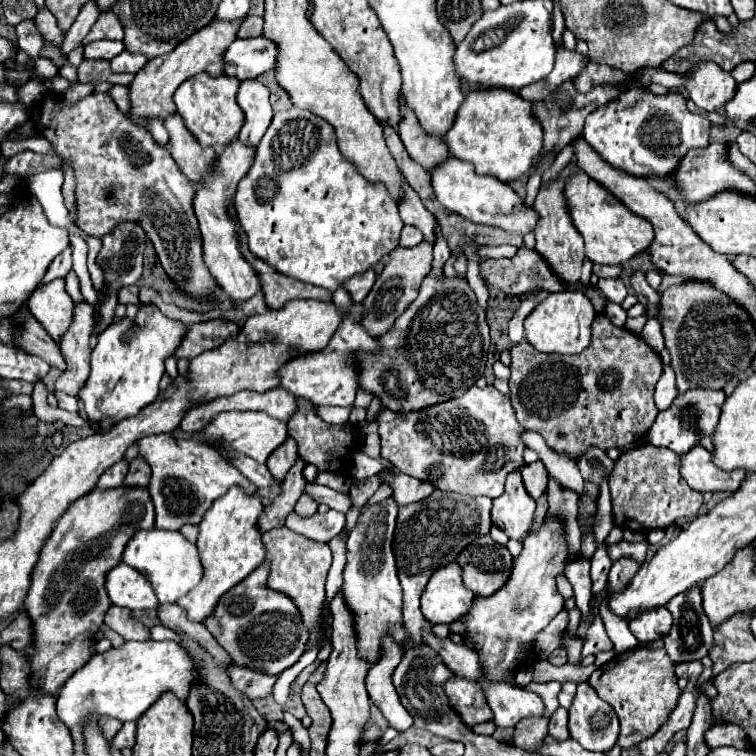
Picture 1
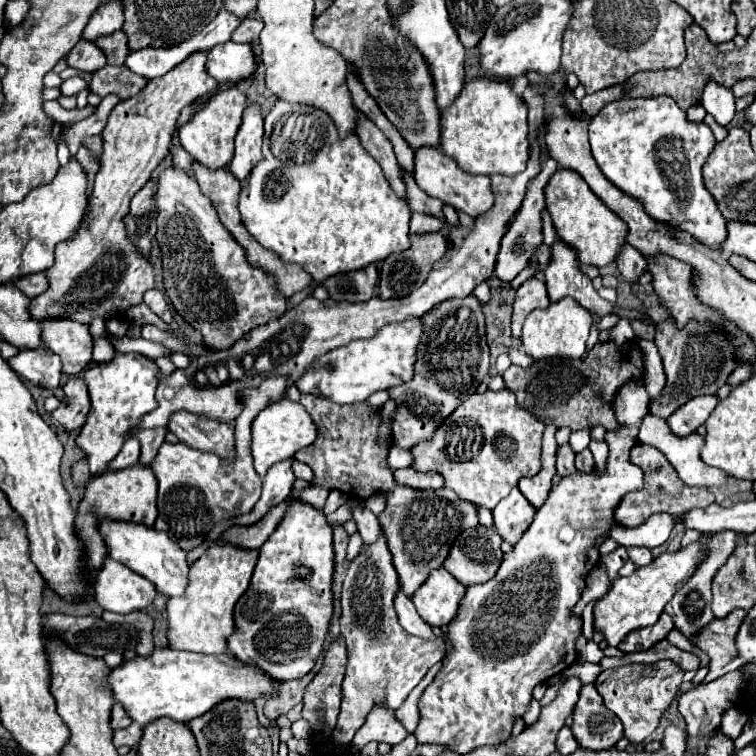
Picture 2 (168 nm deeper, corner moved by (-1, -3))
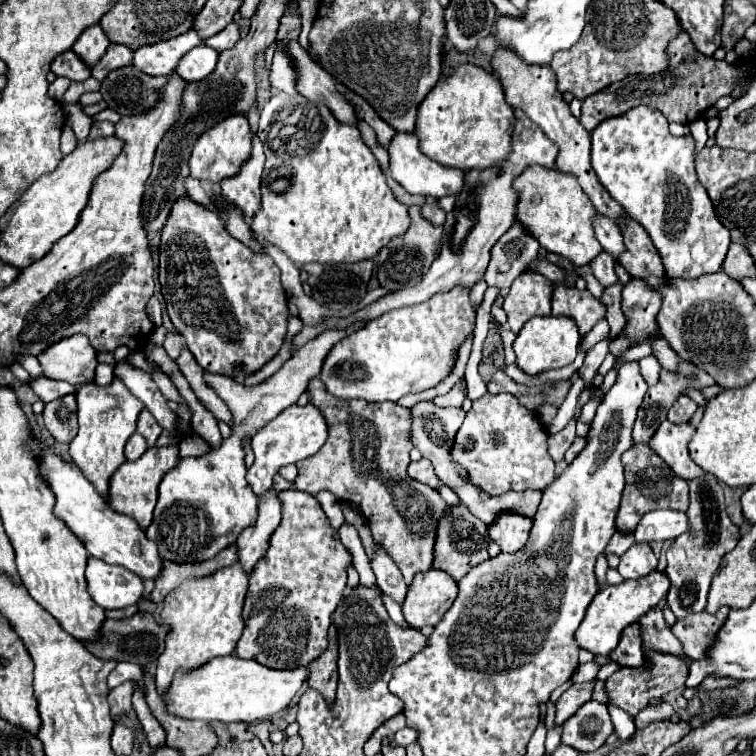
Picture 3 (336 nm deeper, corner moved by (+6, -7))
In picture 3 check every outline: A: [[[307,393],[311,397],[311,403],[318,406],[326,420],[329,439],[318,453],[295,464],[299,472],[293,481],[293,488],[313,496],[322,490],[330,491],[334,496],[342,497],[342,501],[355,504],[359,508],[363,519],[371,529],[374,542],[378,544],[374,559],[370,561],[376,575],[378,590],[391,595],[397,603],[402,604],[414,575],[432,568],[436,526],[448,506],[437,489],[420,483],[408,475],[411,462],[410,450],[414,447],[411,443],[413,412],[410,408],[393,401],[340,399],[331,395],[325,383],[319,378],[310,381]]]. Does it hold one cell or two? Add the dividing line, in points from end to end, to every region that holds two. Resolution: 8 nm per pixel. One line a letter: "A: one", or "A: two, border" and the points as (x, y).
A: two, border (378, 545), (391, 558), (407, 585)

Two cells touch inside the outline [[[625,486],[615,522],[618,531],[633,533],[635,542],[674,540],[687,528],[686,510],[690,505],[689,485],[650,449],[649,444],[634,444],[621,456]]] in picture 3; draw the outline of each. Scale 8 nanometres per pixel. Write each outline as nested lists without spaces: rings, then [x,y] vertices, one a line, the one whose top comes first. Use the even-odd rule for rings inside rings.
[[[634,444],[621,456],[624,467],[625,486],[615,522],[618,531],[633,533],[644,514],[653,510],[670,509],[686,512],[690,505],[689,485],[680,479],[670,466],[650,449],[649,444]]]
[[[670,509],[650,511],[640,519],[633,531],[635,542],[674,540],[687,528],[685,512]]]

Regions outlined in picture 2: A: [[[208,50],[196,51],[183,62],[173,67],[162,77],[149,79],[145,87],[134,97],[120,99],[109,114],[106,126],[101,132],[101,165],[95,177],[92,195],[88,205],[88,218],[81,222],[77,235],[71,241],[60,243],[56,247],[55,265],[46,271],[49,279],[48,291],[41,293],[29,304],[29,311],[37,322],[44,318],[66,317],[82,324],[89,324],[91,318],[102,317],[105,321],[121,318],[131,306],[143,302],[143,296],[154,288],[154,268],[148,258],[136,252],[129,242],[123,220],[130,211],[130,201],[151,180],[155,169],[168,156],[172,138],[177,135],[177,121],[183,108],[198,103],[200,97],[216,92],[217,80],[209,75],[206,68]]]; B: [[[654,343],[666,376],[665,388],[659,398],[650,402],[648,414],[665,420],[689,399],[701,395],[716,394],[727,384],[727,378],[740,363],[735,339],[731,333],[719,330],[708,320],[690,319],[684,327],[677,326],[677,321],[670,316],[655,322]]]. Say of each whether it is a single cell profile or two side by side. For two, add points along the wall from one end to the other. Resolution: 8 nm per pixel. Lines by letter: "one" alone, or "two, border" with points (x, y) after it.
A: one
B: one

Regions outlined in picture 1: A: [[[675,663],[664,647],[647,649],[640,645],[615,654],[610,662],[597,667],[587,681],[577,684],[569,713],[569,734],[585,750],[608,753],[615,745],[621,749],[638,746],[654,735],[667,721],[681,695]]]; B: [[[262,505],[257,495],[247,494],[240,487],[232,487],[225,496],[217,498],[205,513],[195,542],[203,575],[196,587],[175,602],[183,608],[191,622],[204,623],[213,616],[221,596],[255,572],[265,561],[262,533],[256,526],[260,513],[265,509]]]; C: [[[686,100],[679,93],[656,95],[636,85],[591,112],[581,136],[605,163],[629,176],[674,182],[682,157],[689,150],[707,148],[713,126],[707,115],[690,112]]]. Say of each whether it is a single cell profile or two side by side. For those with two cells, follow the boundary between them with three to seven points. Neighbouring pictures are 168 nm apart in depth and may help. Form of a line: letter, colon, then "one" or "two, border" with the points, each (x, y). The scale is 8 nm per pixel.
A: two, border (586, 681), (617, 715), (619, 726), (617, 744)
B: one
C: one

